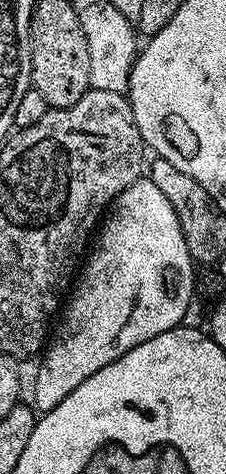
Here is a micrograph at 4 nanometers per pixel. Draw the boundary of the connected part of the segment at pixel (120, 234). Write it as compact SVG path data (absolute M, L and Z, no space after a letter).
M147 178L135 180L123 188L112 201L106 219L99 225L94 247L87 253L86 263L63 305L64 321L39 357L40 369L32 384L31 400L37 413L43 414L58 406L58 402L78 390L90 374L98 374L102 366L110 366L110 362L122 358L122 354L134 350L134 346L142 346L142 342L150 342L150 338L158 338L158 334L166 334L166 330L177 327L183 321L186 306L190 306L194 299L192 268L194 261L190 250L186 250L186 238L178 226L178 214L174 214L174 206L170 206L166 194L162 194L162 190Z

